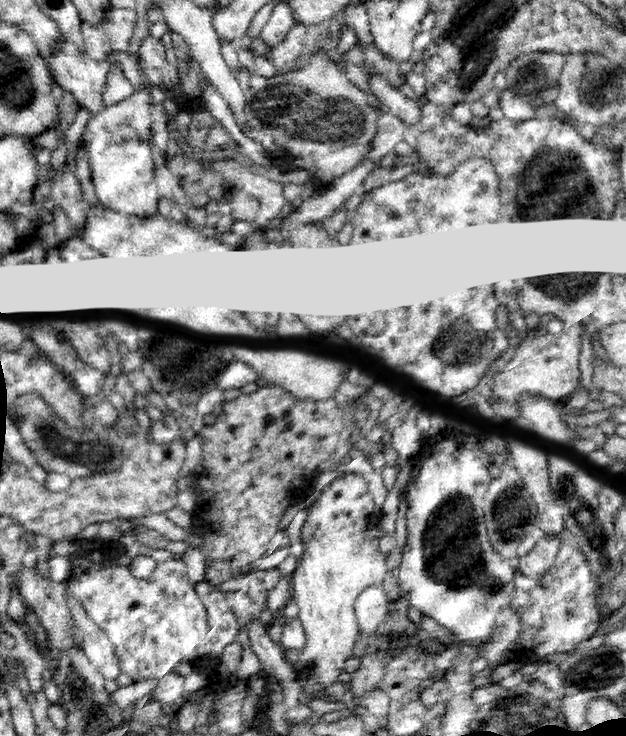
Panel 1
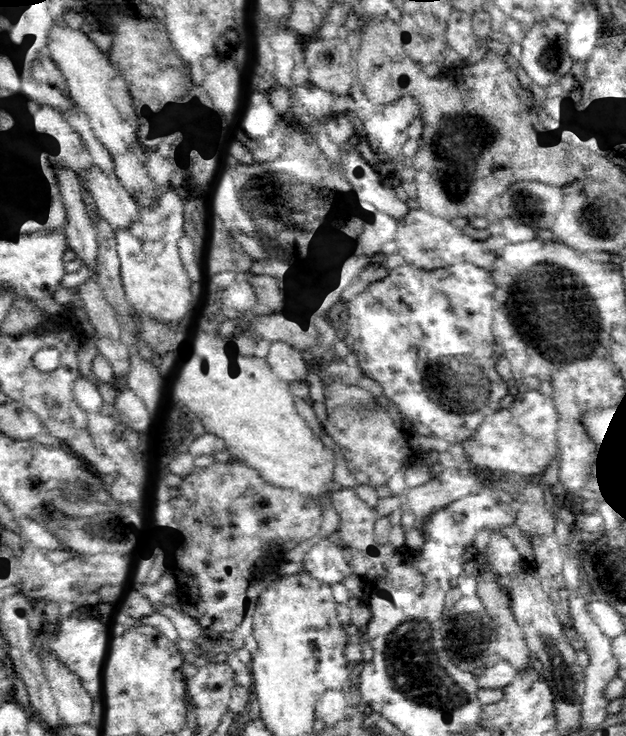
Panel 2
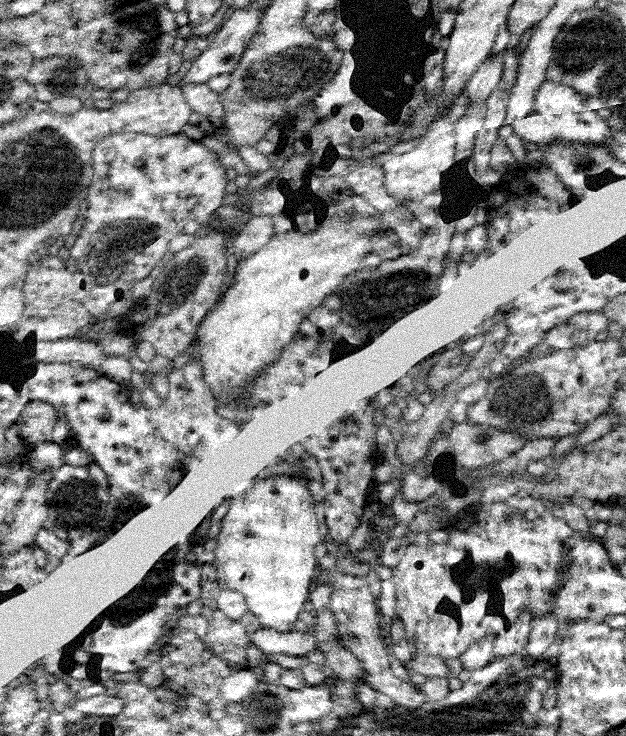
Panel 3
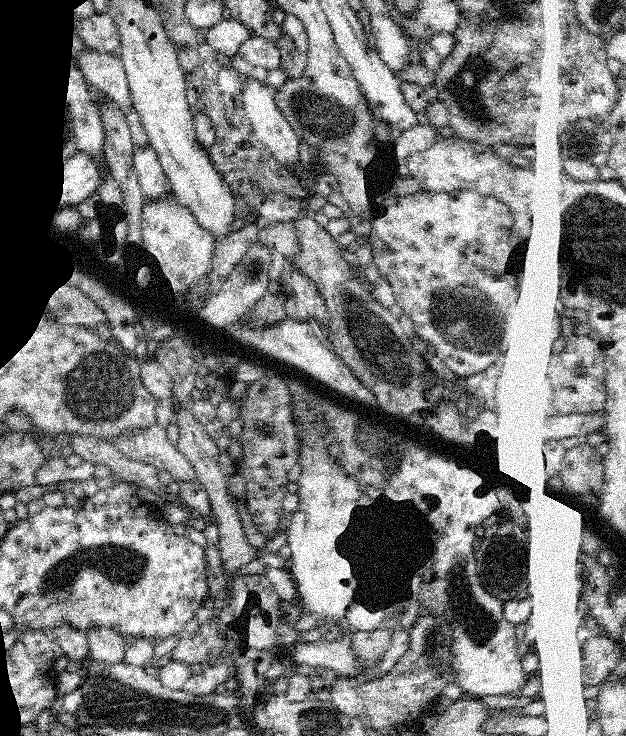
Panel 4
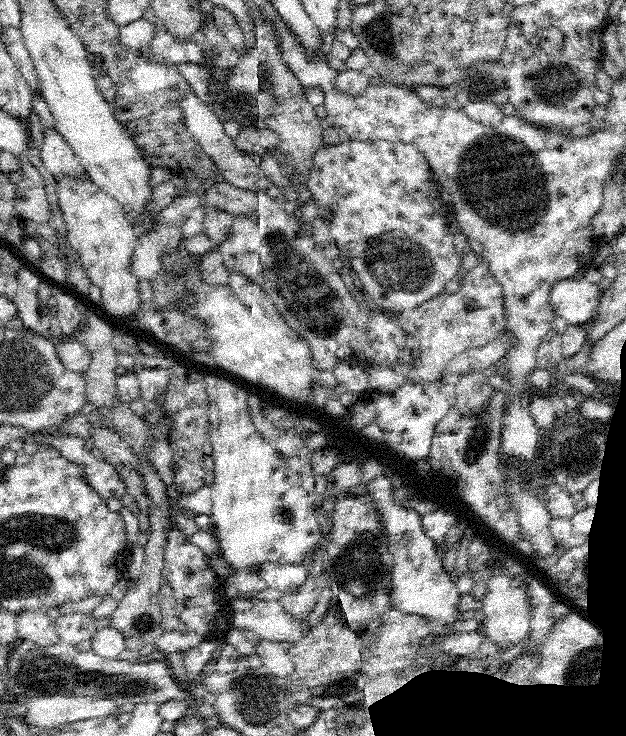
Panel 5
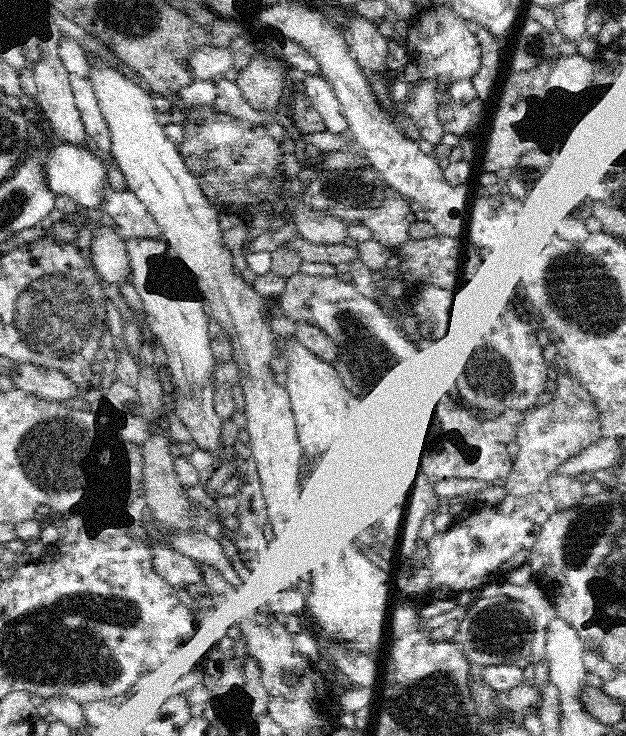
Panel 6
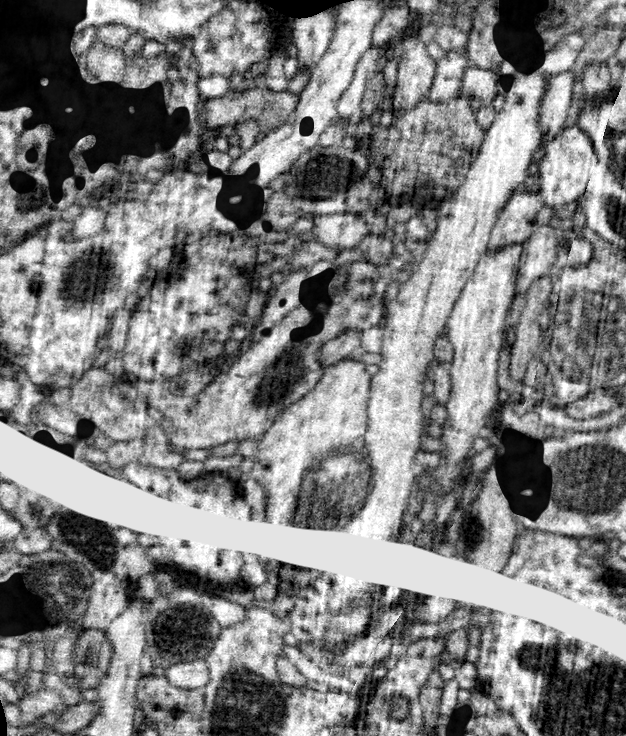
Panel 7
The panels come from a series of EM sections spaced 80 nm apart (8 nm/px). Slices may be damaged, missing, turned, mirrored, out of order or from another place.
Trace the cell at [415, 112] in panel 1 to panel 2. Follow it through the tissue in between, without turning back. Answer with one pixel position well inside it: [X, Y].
[368, 184]

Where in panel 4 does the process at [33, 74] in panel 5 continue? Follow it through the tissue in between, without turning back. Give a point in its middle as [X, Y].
[108, 73]

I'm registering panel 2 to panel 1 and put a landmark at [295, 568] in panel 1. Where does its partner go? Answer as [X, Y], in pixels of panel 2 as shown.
[253, 667]

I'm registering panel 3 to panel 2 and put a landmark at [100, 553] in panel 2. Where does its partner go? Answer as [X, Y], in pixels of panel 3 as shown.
[494, 459]

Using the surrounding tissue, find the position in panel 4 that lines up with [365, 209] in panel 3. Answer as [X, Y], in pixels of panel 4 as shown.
[221, 287]

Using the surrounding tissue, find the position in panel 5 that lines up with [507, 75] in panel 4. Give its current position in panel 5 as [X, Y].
[417, 23]

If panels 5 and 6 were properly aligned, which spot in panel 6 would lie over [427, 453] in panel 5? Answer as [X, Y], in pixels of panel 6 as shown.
[531, 560]

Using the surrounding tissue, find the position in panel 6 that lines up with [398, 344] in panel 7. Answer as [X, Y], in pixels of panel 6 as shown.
[263, 346]

